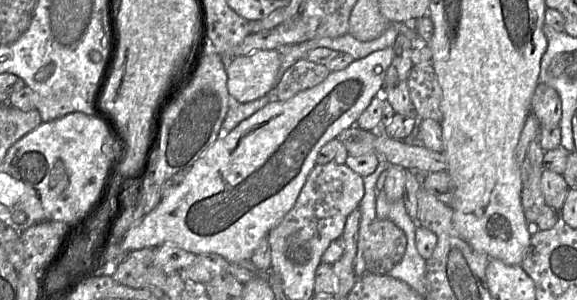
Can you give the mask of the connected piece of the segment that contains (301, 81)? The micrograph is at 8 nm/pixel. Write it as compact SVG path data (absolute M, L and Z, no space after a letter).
M300 59L291 65L276 86L276 100L285 101L300 91L320 84L330 73L321 64Z

